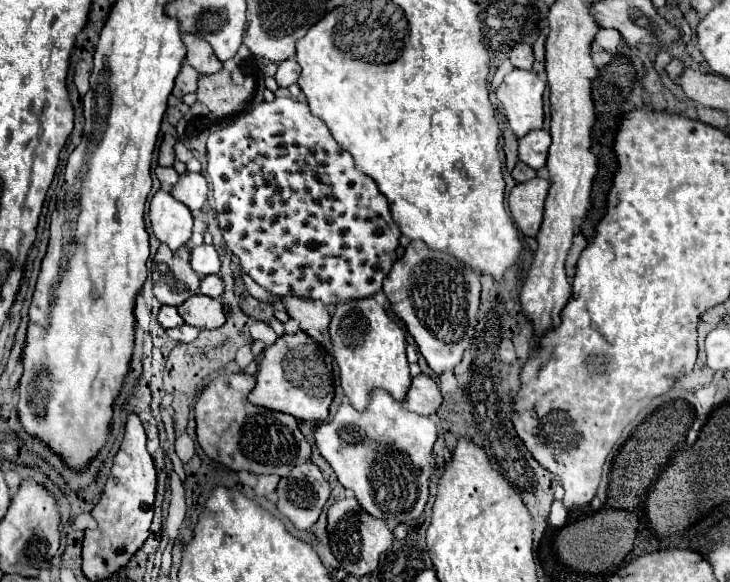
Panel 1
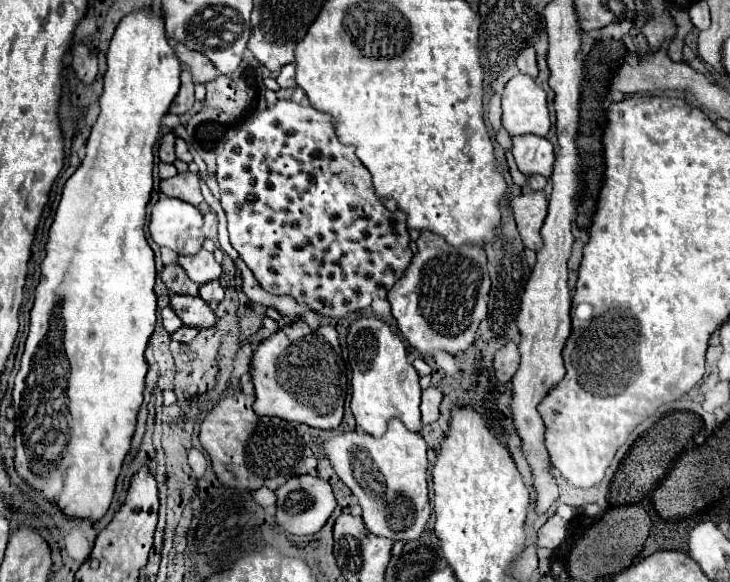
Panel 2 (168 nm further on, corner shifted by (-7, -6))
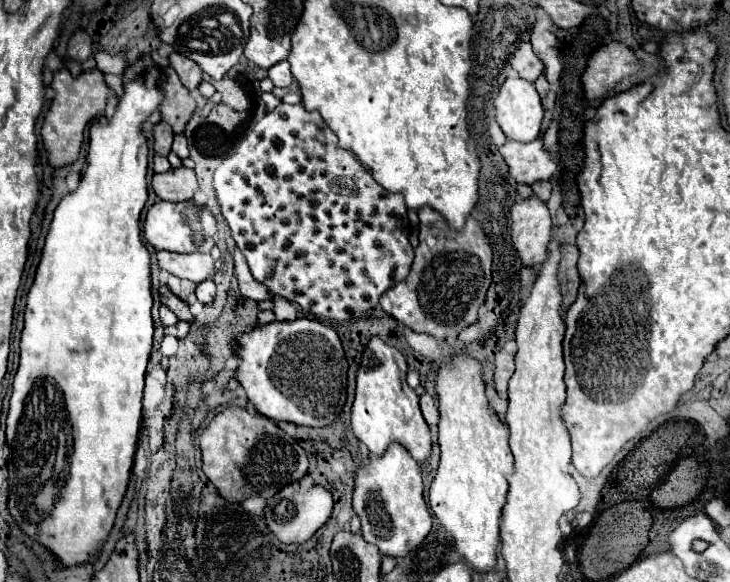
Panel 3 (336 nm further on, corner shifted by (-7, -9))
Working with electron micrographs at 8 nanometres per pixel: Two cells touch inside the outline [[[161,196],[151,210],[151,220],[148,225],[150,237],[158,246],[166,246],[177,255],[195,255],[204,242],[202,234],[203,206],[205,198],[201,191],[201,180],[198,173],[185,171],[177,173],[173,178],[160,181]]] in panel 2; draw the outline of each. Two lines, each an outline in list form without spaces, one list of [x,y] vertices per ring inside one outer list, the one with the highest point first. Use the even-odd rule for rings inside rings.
[[[185,171],[160,182],[162,195],[183,200],[183,202],[192,204],[193,207],[201,208],[205,204],[198,173]]]
[[[161,195],[151,210],[150,237],[177,255],[195,255],[204,242],[203,210],[177,198]]]

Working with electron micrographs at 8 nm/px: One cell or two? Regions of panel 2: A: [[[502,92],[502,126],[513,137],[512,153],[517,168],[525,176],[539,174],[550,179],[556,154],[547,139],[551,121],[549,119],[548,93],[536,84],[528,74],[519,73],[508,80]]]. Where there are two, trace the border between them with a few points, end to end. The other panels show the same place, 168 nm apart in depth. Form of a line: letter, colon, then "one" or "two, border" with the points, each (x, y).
A: two, border (513, 137), (529, 133), (546, 137)

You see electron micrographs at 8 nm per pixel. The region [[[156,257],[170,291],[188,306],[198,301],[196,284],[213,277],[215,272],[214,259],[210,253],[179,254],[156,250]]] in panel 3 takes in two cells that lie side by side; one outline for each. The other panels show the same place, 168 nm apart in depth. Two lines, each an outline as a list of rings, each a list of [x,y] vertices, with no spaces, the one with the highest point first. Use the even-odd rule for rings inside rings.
[[[156,250],[158,266],[165,275],[171,274],[195,284],[213,277],[214,259],[210,253],[179,254]]]
[[[171,274],[165,275],[164,280],[170,291],[172,291],[178,299],[182,299],[182,302],[185,302],[188,306],[192,305],[192,303],[194,304],[195,301],[198,301],[195,293],[195,283],[187,279],[175,277]]]

